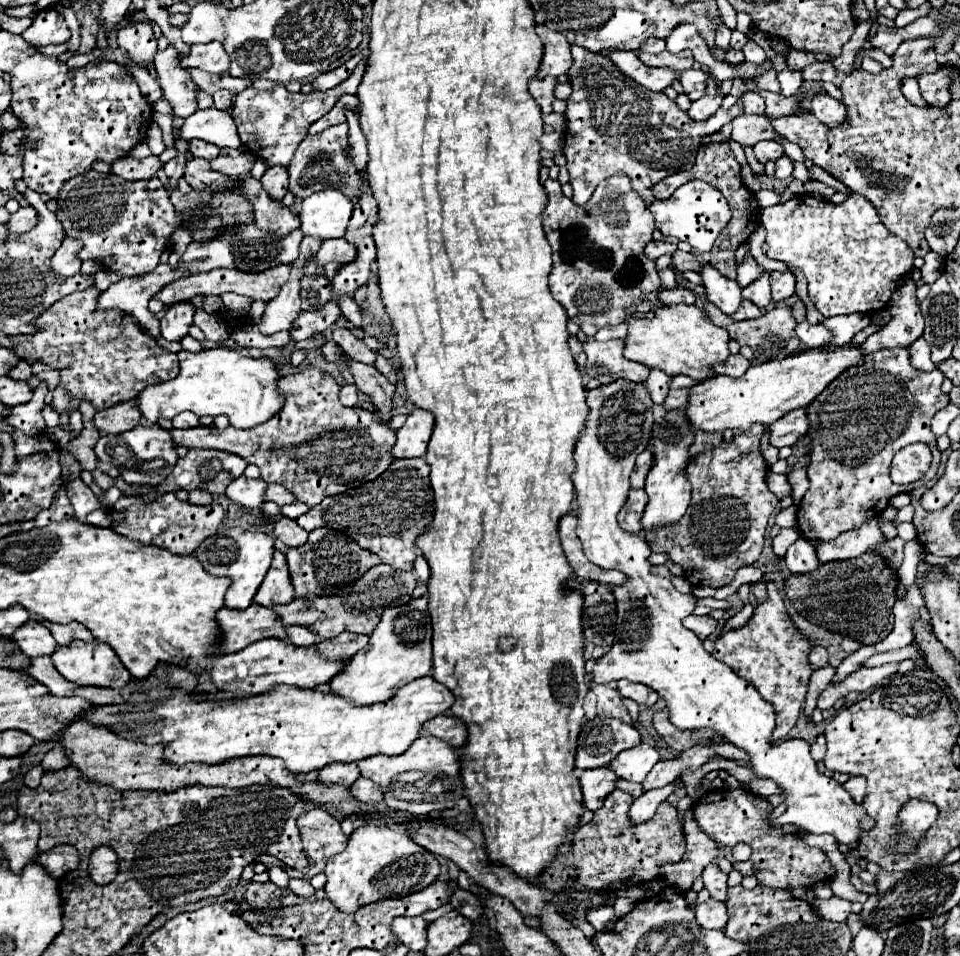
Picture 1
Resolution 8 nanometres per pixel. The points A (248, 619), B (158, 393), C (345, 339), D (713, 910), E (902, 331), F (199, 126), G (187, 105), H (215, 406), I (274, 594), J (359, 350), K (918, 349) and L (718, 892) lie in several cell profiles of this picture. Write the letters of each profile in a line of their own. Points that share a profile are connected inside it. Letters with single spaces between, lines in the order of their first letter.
A
B H
C J
D
E
F
G
I
K
L

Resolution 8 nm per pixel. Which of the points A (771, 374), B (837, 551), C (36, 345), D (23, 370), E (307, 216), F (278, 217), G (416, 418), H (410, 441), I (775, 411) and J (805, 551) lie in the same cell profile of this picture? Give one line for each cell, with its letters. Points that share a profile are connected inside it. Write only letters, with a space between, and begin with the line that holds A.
A I
B
C
D
E
F
G H
J

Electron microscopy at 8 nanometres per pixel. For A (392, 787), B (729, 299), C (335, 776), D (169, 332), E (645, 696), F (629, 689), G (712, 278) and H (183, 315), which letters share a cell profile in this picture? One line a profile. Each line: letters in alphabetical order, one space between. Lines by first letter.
A
B G
C
D H
E F

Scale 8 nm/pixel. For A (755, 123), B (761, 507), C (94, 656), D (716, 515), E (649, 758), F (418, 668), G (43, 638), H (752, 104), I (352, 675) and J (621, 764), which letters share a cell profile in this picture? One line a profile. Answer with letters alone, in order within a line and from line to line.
A
B D
C
E J
F I
G
H

